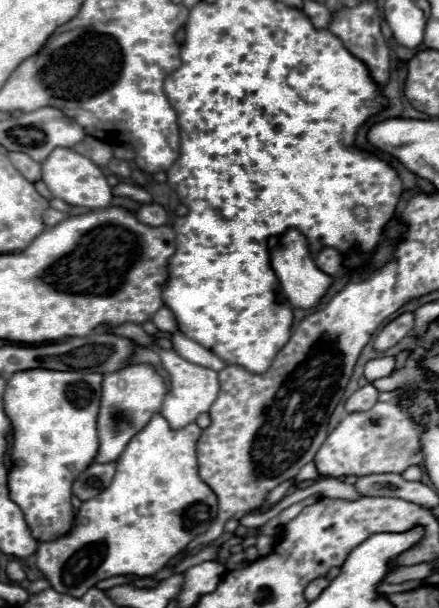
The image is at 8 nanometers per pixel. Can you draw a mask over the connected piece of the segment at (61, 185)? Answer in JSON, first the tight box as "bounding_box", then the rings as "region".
{"bounding_box":[42,148,112,208],"region":[[[56,148],[56,152],[52,152],[52,156],[48,156],[48,160],[44,160],[42,168],[44,168],[42,180],[56,198],[62,198],[64,202],[68,202],[72,206],[82,206],[82,208],[108,208],[110,206],[112,192],[106,182],[106,176],[92,160],[78,154],[76,150]]]}

